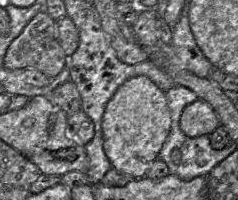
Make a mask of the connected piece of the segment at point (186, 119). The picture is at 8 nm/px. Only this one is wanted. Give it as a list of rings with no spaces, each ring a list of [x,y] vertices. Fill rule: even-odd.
[[[203,100],[187,105],[180,117],[180,129],[188,137],[210,135],[220,127],[220,119],[214,109]]]

